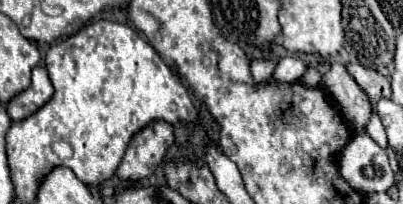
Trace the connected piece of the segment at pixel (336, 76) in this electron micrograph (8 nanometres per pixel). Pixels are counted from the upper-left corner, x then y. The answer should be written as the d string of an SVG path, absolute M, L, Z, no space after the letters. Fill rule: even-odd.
M332 63L330 71L322 77L322 87L330 93L346 123L354 131L362 131L368 125L372 103L360 85L350 77L350 73L340 63Z

